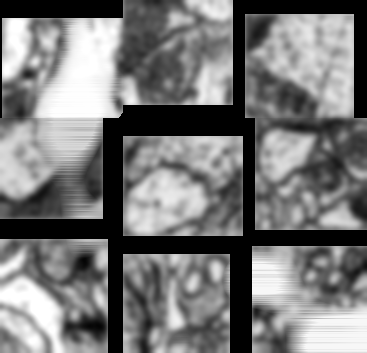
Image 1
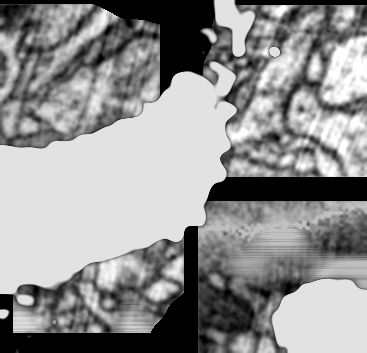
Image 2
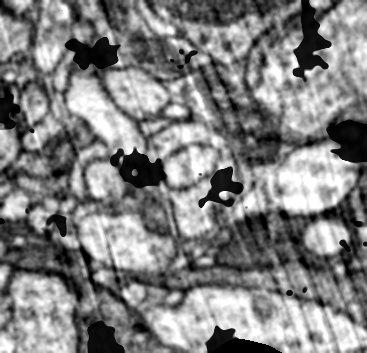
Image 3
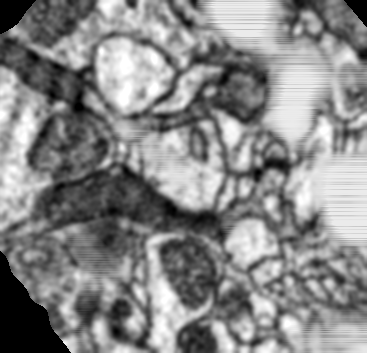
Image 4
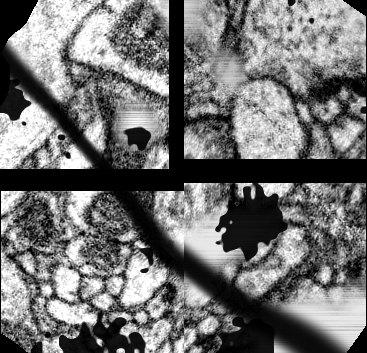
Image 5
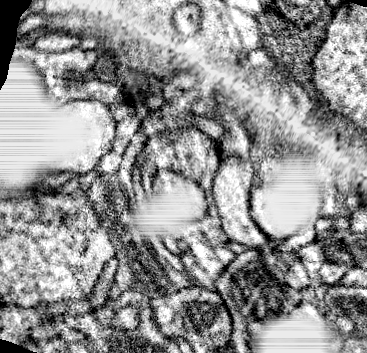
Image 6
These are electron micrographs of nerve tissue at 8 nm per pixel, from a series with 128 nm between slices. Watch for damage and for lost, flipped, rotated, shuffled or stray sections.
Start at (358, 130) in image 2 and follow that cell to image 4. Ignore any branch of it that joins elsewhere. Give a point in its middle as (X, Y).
(190, 185)

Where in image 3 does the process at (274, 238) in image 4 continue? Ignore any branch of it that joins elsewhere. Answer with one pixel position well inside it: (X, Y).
(107, 182)

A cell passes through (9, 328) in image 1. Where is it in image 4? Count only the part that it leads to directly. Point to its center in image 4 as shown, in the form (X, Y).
(307, 185)

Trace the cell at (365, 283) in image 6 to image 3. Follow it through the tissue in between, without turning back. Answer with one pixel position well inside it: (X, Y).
(35, 102)

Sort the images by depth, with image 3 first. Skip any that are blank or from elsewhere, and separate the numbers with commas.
3, 6, 4, 1, 5, 2

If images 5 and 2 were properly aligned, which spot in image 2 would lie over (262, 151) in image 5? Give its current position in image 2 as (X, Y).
(355, 78)

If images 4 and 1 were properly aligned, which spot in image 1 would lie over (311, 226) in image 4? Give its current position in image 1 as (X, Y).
(193, 305)

